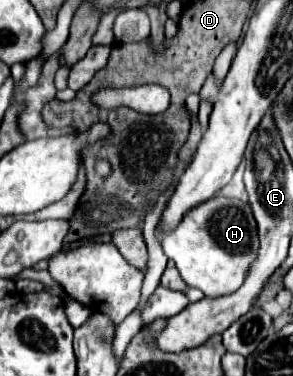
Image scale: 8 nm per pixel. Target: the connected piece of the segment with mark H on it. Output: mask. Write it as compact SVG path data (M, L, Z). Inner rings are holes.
M213 196L207 202L191 208L187 214L183 214L175 228L161 232L159 242L165 256L175 262L185 284L199 288L207 298L235 292L259 250L251 206L223 196Z

